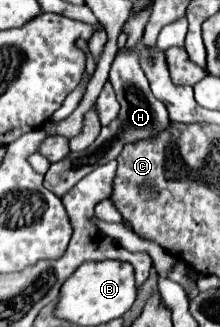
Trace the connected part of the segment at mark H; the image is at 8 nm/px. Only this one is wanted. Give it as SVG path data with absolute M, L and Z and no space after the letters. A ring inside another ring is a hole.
M118 50L118 56L114 58L112 68L110 68L110 82L112 82L118 102L120 102L120 114L108 126L102 128L100 136L96 138L96 142L92 142L90 148L86 148L84 152L70 152L64 160L50 166L50 170L44 176L44 188L48 188L56 196L64 196L80 178L84 178L94 168L108 164L110 160L116 160L126 144L158 136L162 130L170 128L168 110L158 98L152 96L148 78L144 76L144 72L138 64L136 50L132 50L130 54L126 54L126 50Z

